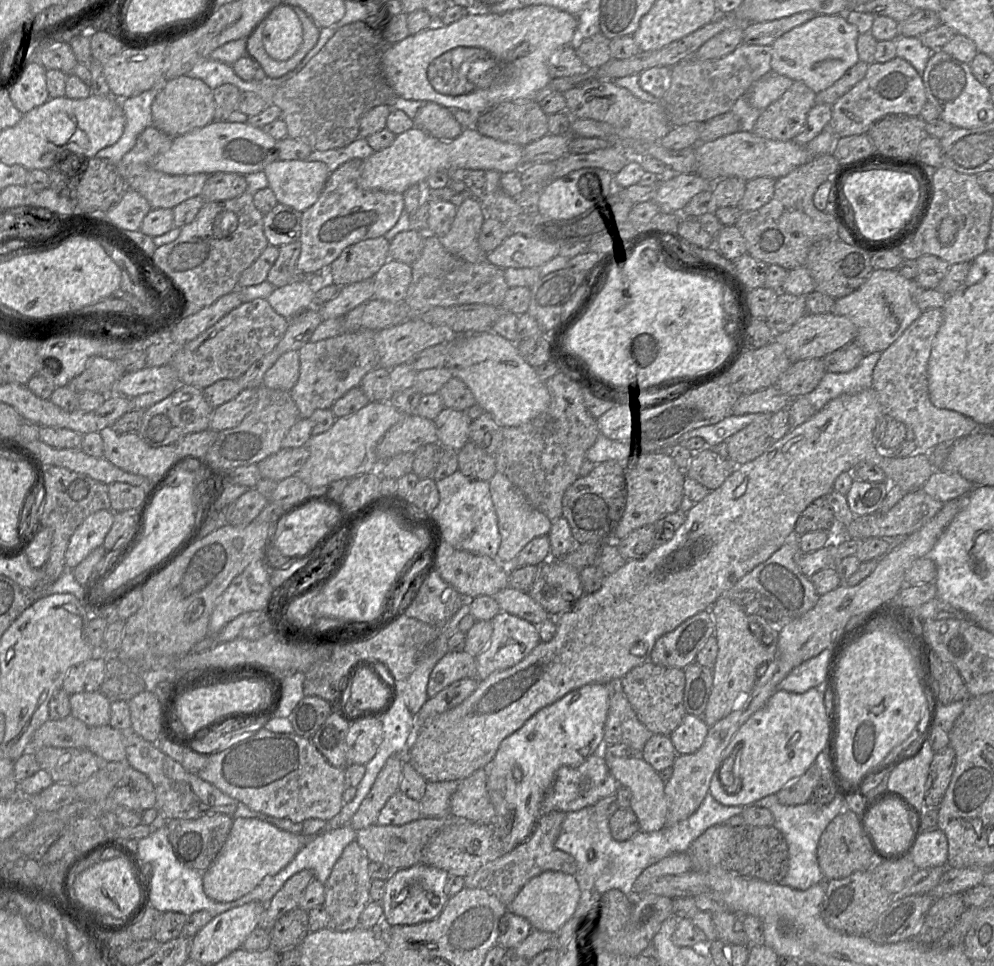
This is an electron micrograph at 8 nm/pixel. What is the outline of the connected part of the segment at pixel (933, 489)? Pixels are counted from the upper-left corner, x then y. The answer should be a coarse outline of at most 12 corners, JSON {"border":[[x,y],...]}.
{"border":[[935,470],[921,489],[946,503],[974,487],[958,473]]}

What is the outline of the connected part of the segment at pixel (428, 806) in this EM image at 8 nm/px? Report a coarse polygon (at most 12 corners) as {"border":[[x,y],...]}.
{"border":[[458,781],[427,782],[421,817],[450,815]]}

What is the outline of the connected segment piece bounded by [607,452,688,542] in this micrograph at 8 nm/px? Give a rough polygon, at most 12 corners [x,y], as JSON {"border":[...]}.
{"border":[[669,452],[620,461],[627,485],[607,541],[686,507],[688,478]]}

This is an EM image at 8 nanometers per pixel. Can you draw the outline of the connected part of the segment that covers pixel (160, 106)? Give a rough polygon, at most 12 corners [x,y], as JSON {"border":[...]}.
{"border":[[181,76],[162,83],[153,126],[175,138],[214,121],[213,90]]}

